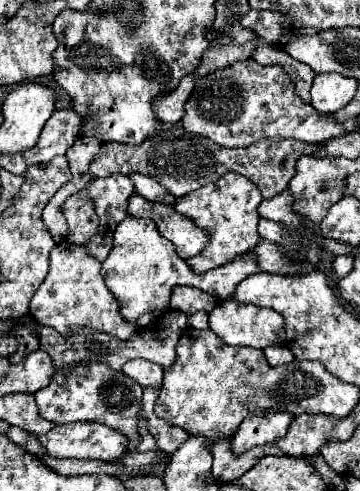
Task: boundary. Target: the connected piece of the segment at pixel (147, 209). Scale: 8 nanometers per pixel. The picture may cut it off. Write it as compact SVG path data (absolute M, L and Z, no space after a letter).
M134 194L128 200L128 214L134 218L152 218L162 236L176 246L178 256L184 260L200 254L210 242L208 232L192 224L188 216L178 214L172 204L148 202L140 194Z

